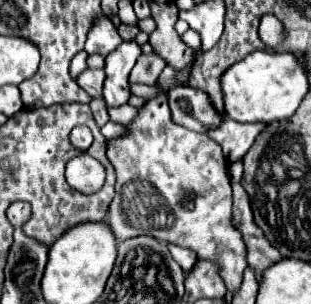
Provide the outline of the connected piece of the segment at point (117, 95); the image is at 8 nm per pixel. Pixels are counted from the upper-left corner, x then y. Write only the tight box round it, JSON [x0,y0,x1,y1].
[104,42,140,108]

